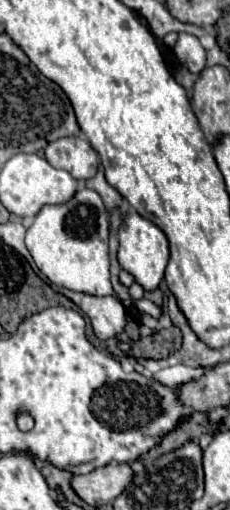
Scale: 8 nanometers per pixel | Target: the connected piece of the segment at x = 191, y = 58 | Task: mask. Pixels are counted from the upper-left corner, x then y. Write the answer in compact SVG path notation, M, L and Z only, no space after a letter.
M179 34L179 40L175 44L175 54L181 60L183 66L189 68L189 72L199 74L205 68L205 48L201 42L191 34Z

